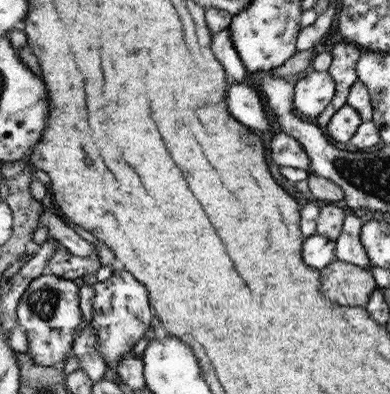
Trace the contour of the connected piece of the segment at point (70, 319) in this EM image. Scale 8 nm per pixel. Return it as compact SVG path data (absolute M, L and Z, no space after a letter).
M44 273L32 280L17 307L17 324L28 336L28 355L40 367L61 366L74 346L74 331L83 320L78 307L78 285L61 276Z

